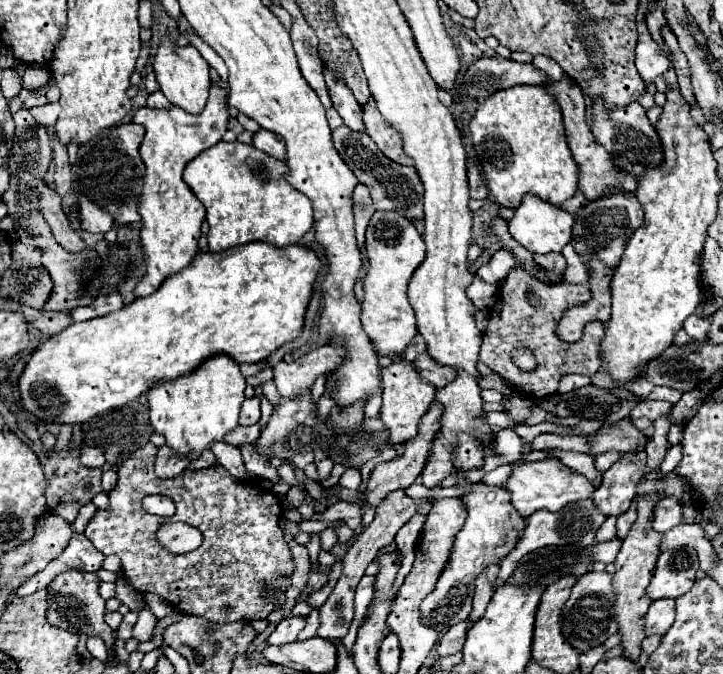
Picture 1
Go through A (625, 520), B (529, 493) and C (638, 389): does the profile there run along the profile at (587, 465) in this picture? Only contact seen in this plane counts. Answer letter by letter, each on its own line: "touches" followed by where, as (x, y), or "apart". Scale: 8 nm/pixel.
A: apart
B: touches (575, 471)
C: apart

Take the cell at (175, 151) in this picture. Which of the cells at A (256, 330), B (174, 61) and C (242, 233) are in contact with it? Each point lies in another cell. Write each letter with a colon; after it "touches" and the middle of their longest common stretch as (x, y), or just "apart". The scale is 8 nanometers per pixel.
A: touches (166, 278)
B: touches (201, 111)
C: touches (188, 185)

